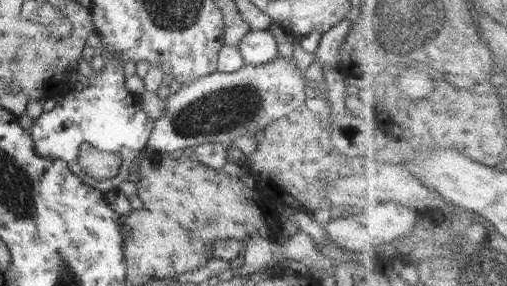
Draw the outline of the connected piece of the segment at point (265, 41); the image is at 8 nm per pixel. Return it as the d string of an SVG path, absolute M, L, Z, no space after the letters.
M251 30L237 45L244 62L249 65L265 65L280 55L276 37L270 30Z

